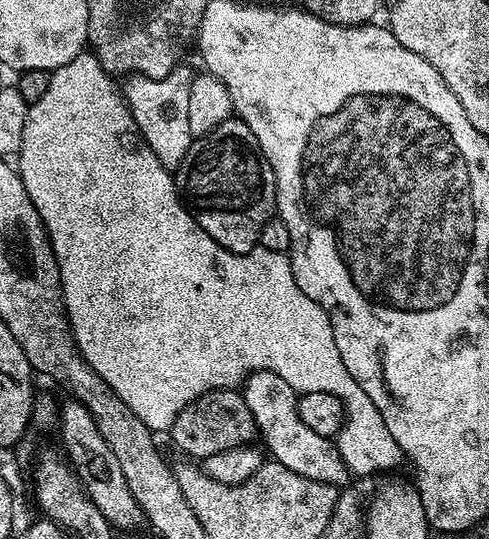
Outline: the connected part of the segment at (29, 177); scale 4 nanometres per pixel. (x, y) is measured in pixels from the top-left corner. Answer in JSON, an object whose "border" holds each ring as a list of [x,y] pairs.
{"border":[[[84,49],[76,57],[72,57],[68,65],[56,69],[48,81],[48,93],[44,93],[40,101],[27,106],[24,141],[16,156],[16,170],[24,181],[24,189],[28,189],[28,197],[32,197],[32,205],[36,205],[46,231],[50,234],[50,244],[60,269],[62,300],[66,306],[70,332],[74,334],[74,343],[88,365],[92,365],[92,369],[96,369],[96,373],[100,373],[100,377],[108,381],[120,401],[124,401],[124,405],[128,405],[128,409],[132,409],[132,413],[136,413],[136,417],[140,417],[140,421],[144,421],[144,425],[151,431],[169,432],[178,414],[189,403],[196,401],[196,397],[204,397],[204,393],[209,391],[237,388],[254,371],[270,370],[276,373],[288,381],[288,385],[297,393],[328,393],[341,398],[356,386],[352,373],[348,373],[348,369],[344,369],[344,361],[340,361],[340,349],[336,349],[336,337],[332,337],[332,321],[328,313],[319,303],[312,301],[312,297],[308,297],[308,293],[304,293],[300,285],[296,285],[289,254],[257,246],[248,253],[237,255],[224,249],[215,239],[208,237],[204,229],[200,229],[200,225],[182,202],[175,176],[167,167],[160,165],[160,157],[152,153],[139,133],[119,84],[89,50]]]}

